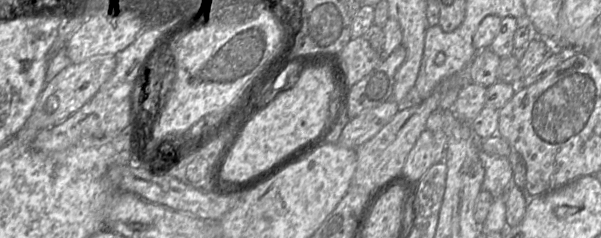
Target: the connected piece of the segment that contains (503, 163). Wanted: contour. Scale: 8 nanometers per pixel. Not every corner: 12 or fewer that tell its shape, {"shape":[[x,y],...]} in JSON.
{"shape":[[479,152],[485,174],[482,189],[502,197],[513,183],[506,157]]}

